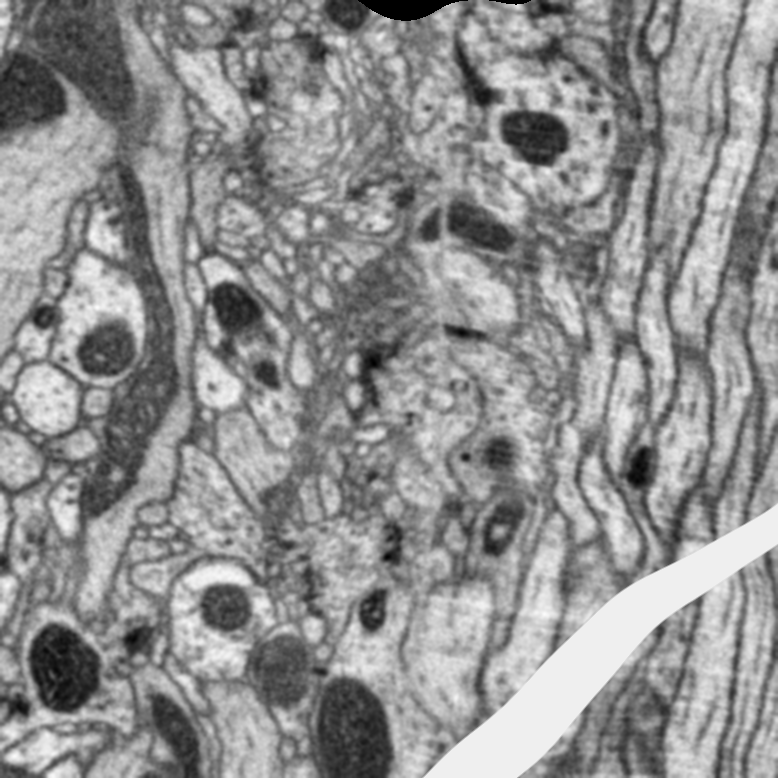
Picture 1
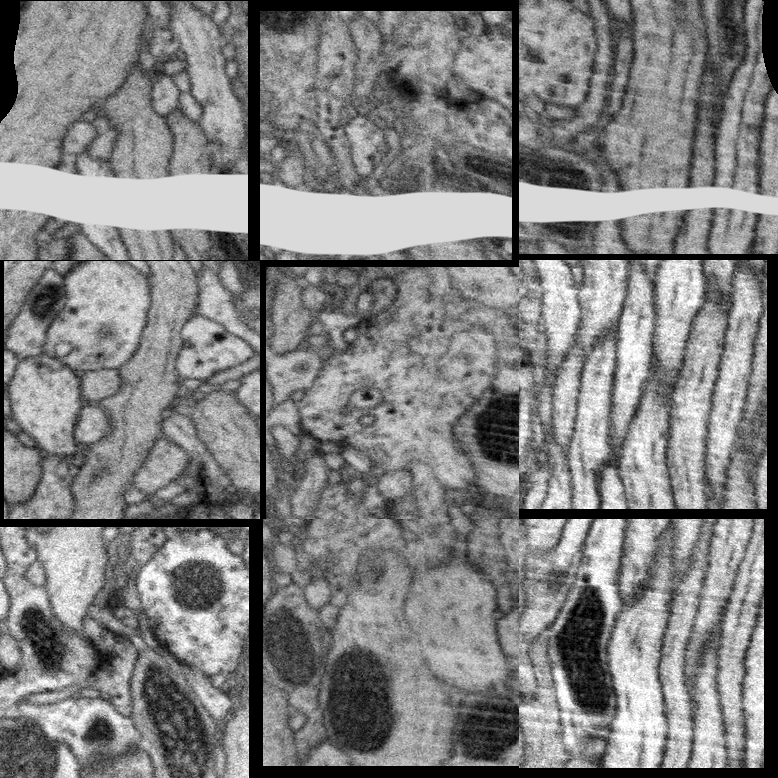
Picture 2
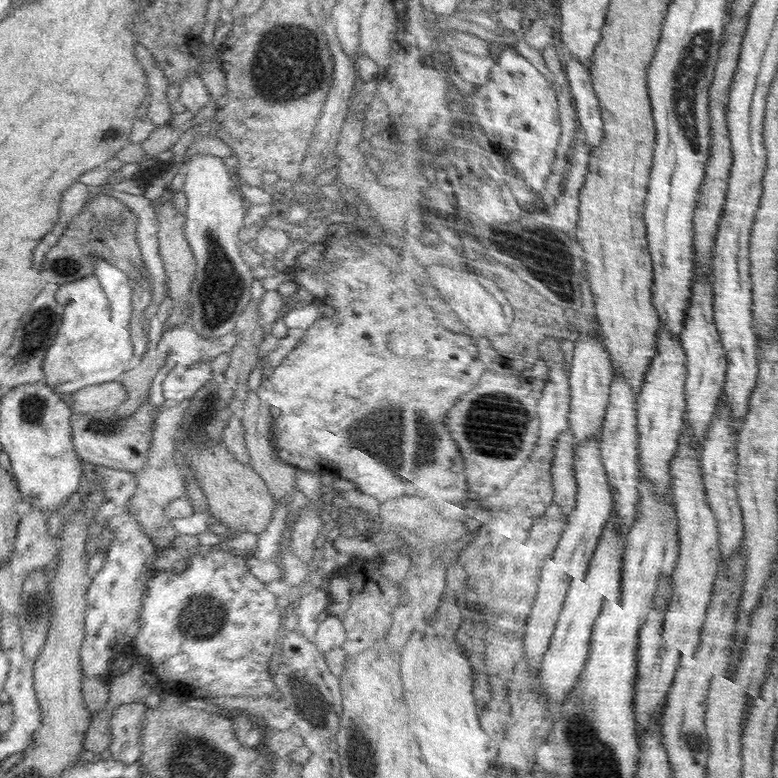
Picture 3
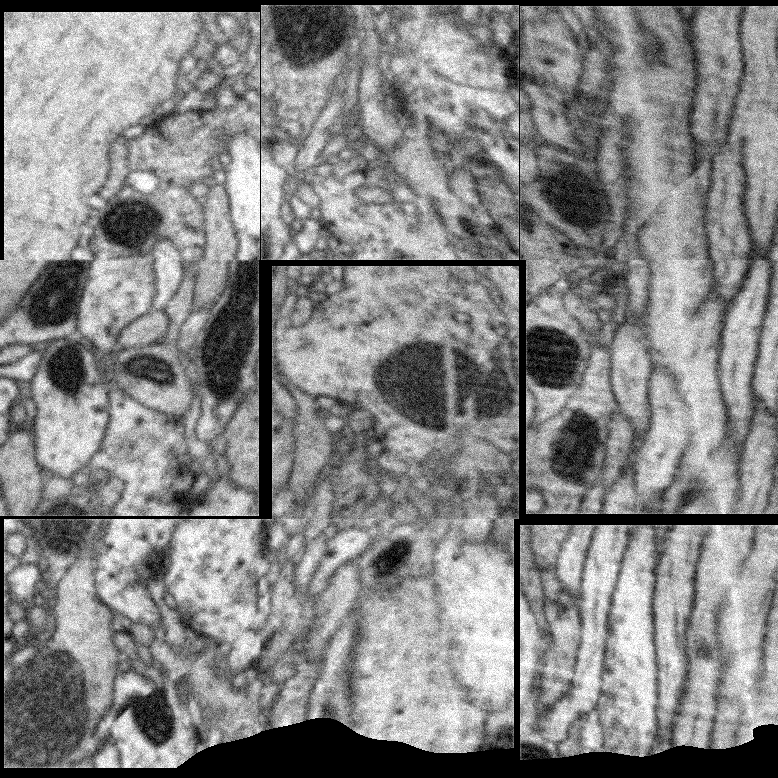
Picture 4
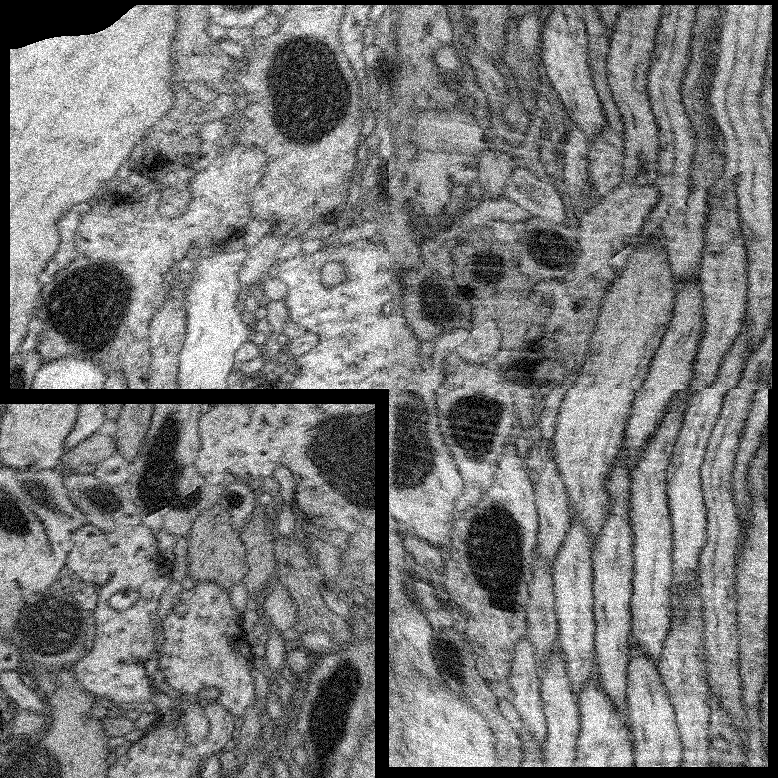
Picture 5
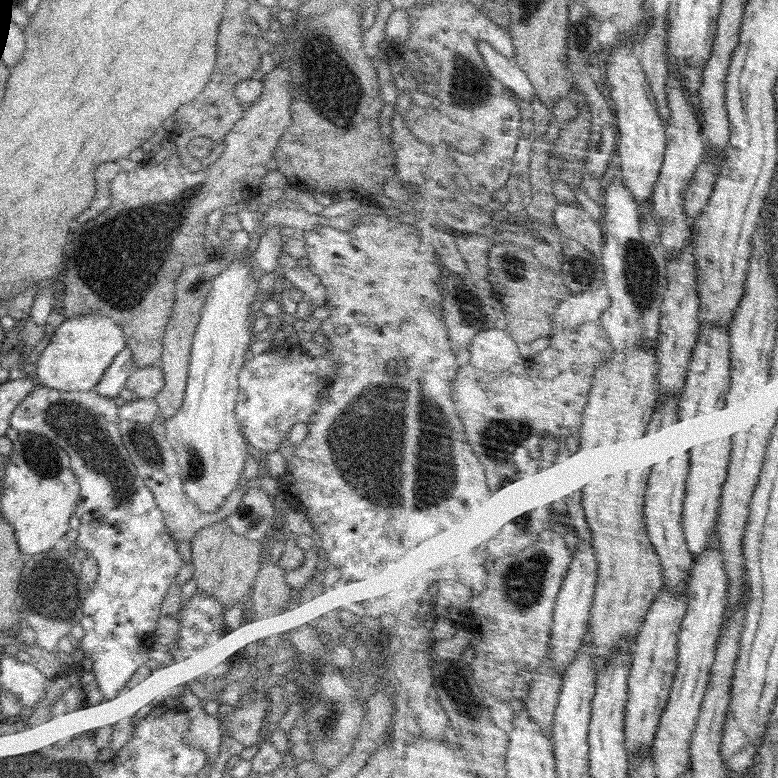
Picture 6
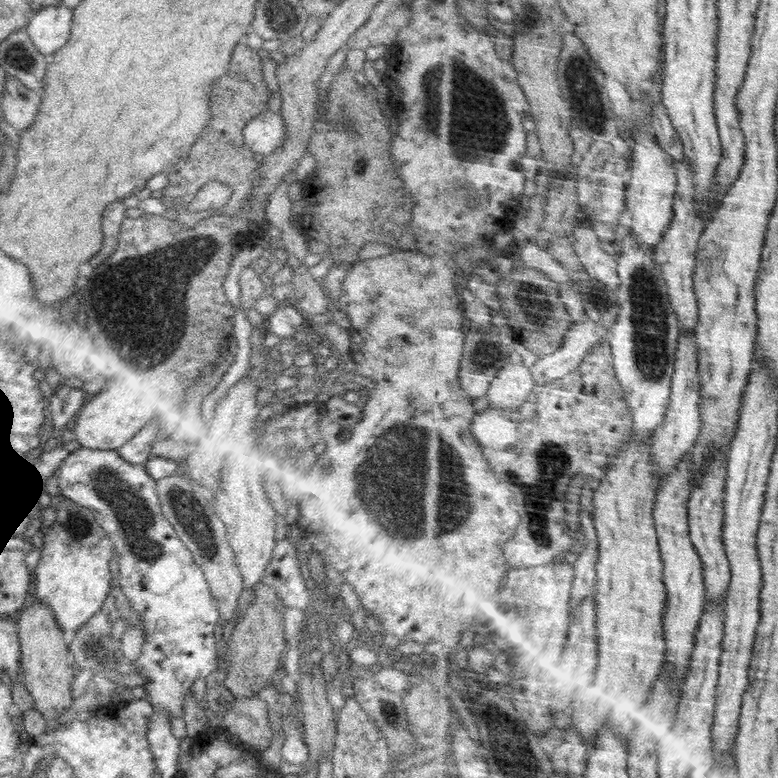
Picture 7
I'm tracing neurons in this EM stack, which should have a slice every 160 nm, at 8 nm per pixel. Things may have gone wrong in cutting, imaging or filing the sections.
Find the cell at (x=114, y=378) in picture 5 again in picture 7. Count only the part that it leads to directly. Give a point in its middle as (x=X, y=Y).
(x=137, y=452)

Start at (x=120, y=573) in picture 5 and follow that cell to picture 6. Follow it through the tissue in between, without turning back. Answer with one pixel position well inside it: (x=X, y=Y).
(x=122, y=528)

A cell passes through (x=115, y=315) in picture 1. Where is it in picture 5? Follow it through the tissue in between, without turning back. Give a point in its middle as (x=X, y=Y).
(x=40, y=412)

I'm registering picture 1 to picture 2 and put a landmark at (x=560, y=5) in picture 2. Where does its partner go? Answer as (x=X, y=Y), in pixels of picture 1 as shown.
(x=572, y=85)

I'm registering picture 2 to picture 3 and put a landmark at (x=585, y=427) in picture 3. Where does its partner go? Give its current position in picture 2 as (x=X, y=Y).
(x=583, y=407)

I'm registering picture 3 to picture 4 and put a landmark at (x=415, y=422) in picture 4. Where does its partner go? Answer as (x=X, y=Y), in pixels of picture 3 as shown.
(x=392, y=489)

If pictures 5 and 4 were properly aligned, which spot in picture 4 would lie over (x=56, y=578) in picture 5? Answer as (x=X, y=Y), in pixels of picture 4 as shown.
(x=82, y=481)

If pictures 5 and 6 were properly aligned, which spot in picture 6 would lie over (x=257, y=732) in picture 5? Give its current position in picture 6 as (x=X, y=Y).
(x=250, y=749)

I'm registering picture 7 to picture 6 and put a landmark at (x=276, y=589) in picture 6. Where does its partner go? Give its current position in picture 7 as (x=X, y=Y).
(x=315, y=628)

